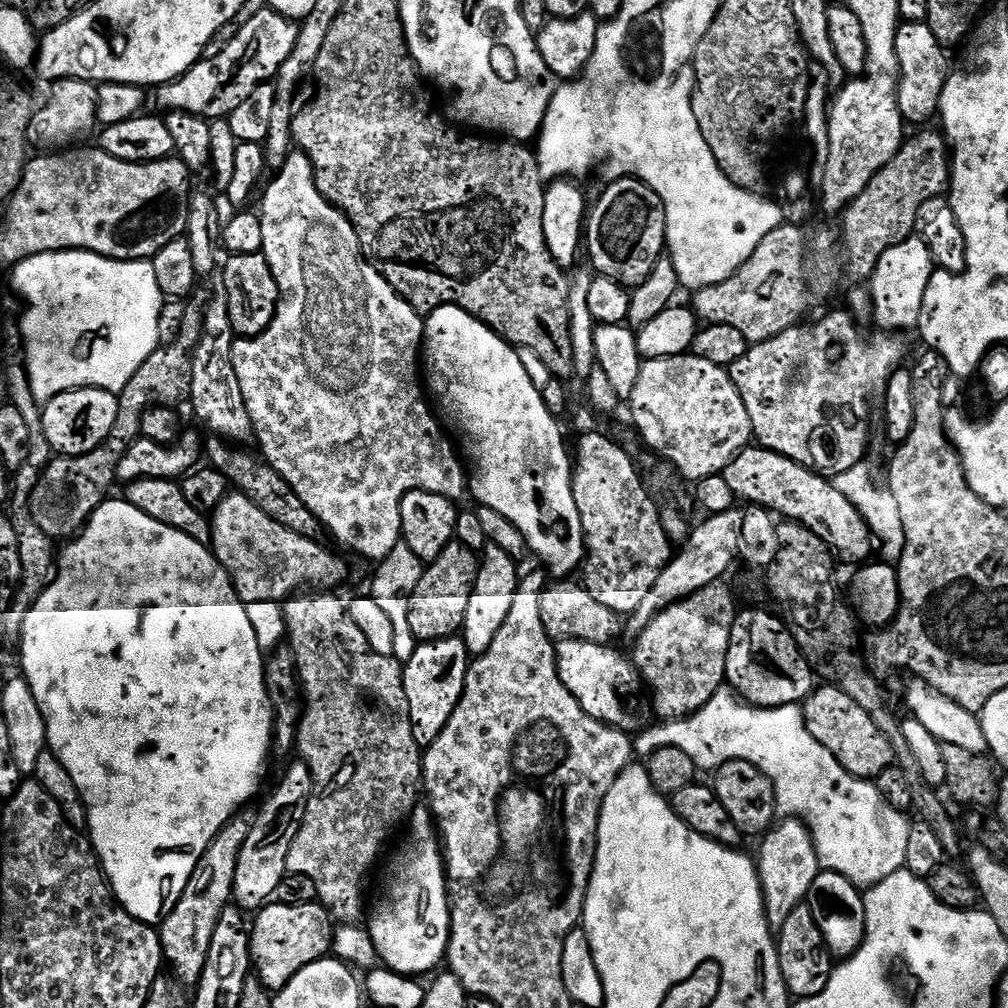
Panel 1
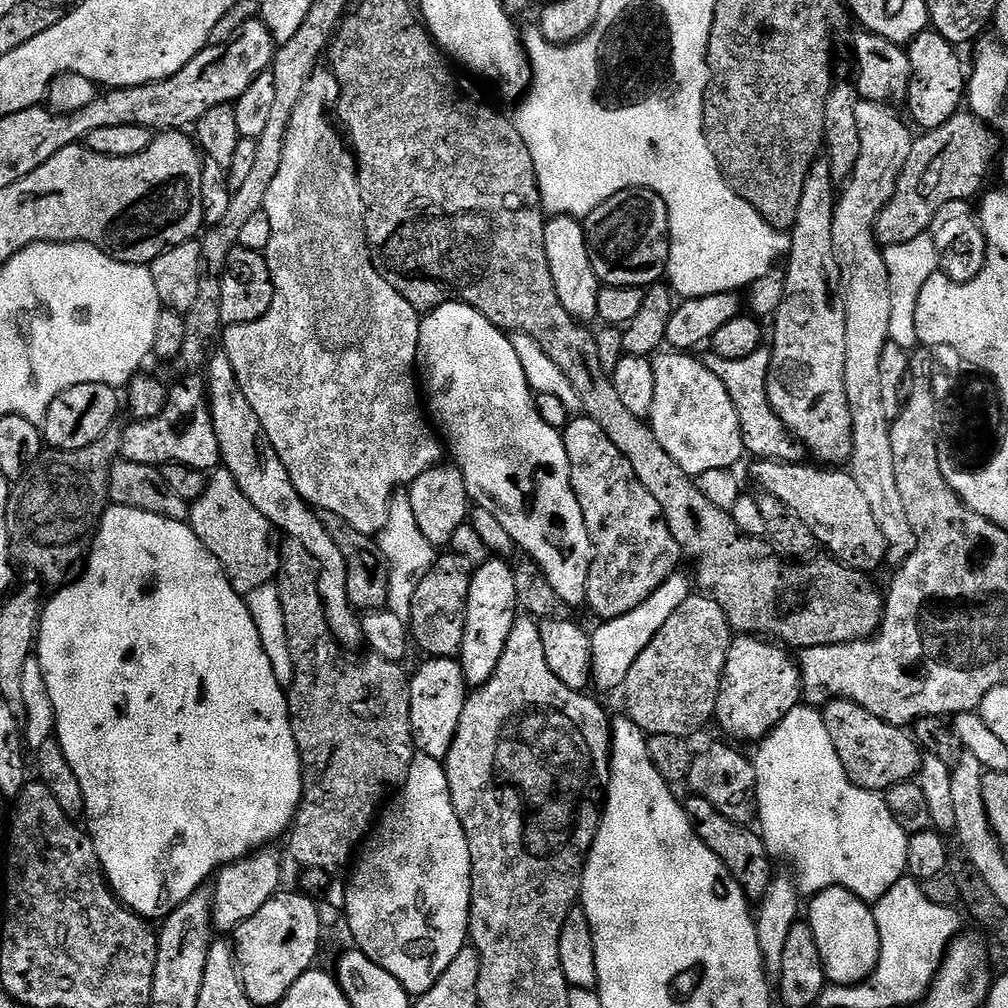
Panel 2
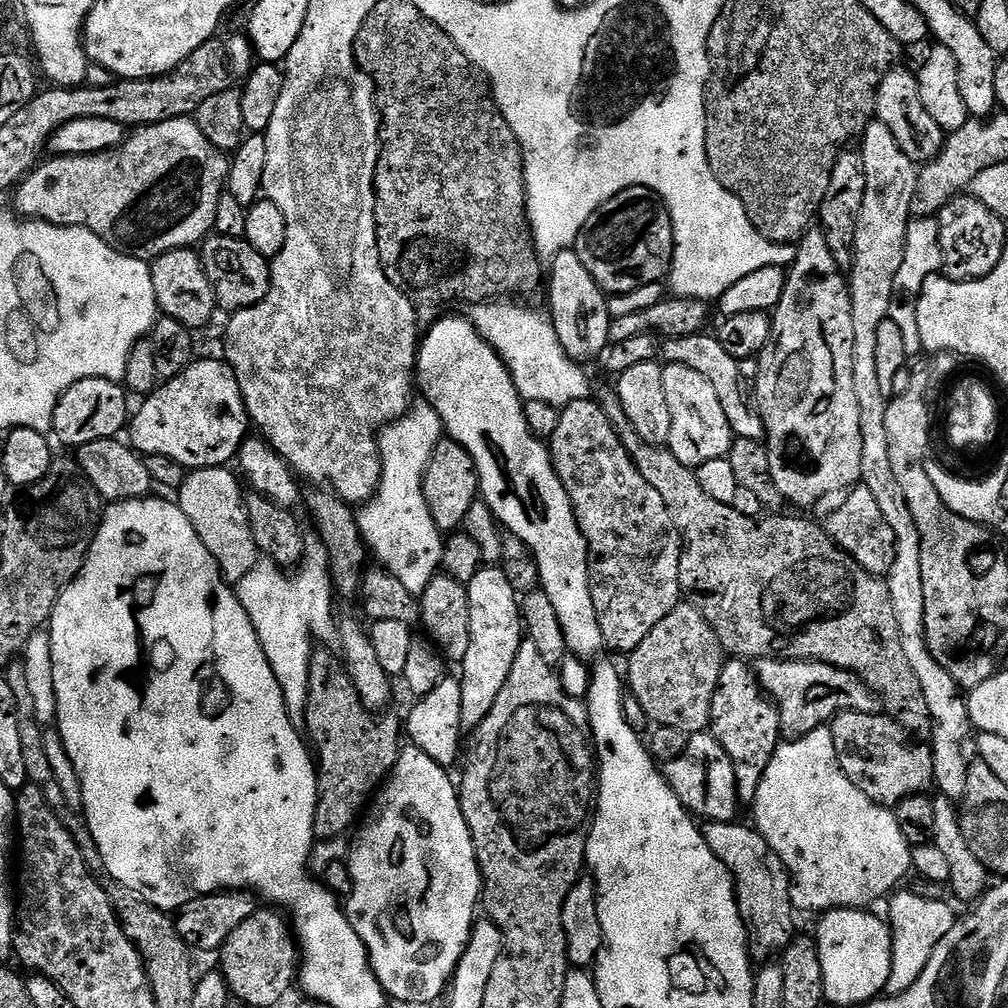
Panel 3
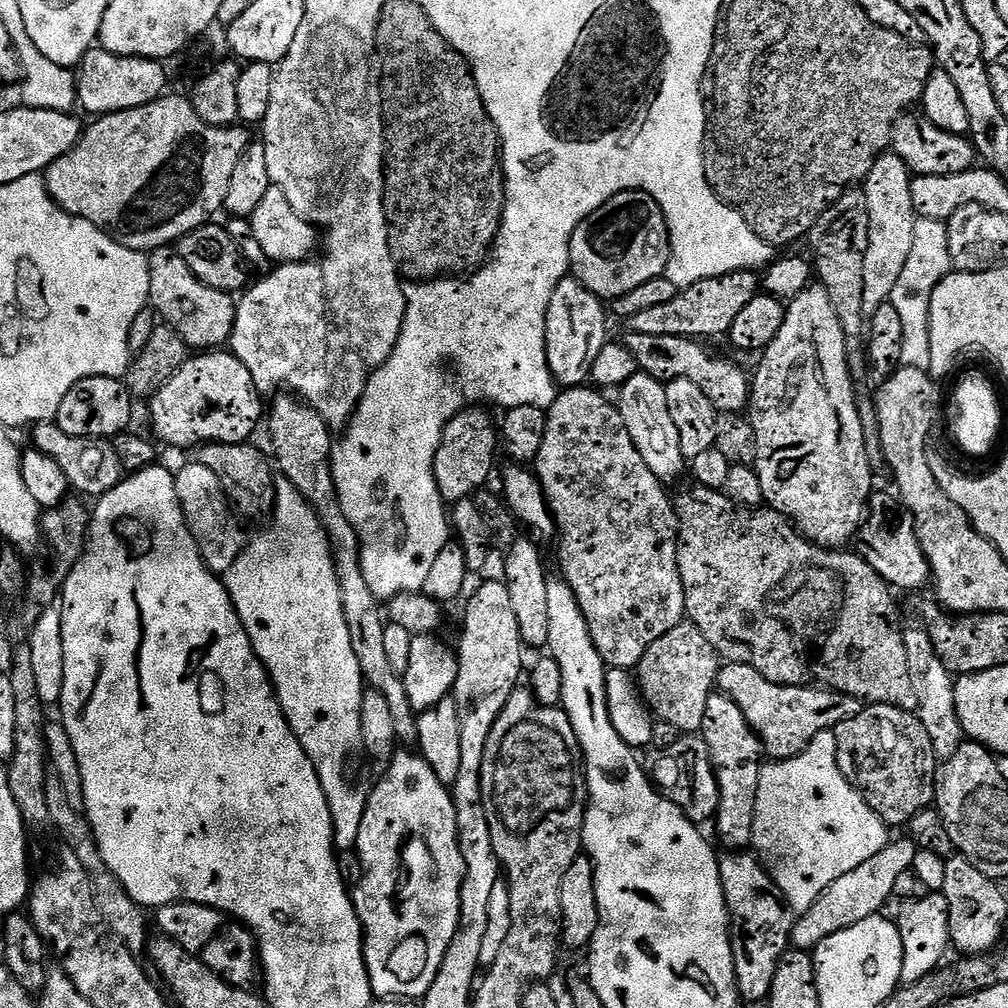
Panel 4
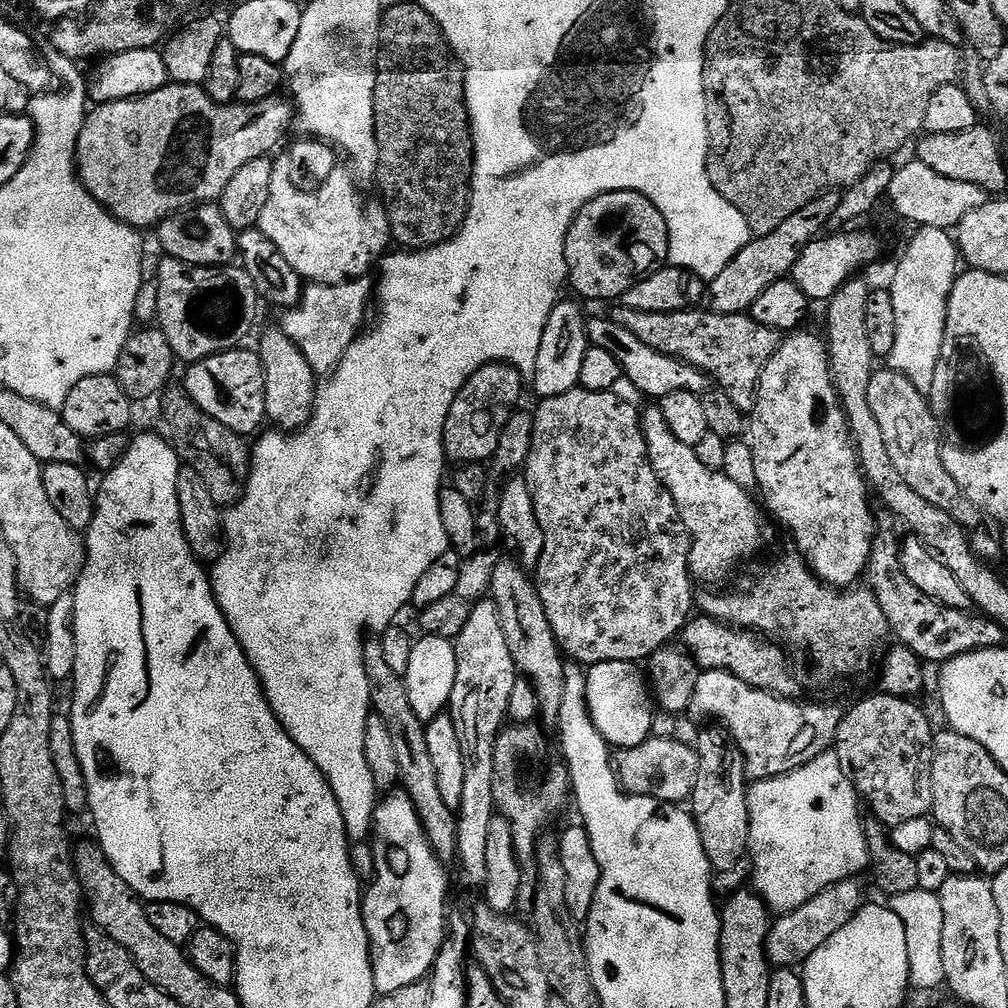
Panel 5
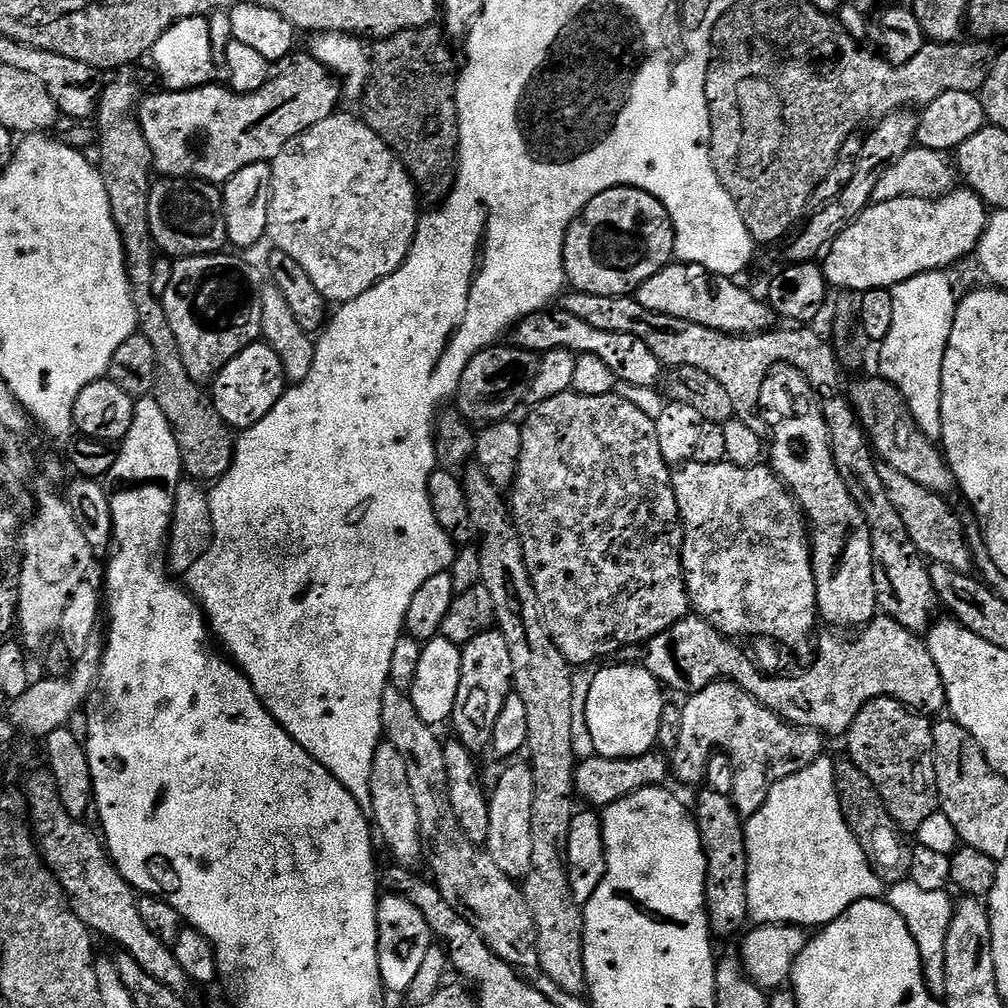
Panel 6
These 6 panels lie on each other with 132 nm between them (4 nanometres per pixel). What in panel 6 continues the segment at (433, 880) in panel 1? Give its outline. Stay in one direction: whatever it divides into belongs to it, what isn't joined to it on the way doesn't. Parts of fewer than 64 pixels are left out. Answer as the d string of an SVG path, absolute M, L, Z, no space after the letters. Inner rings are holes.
M391 894L376 905L378 922L378 966L380 980L389 993L407 993L414 982L422 961L426 959L426 950L434 942L432 931L428 929L426 918L408 901L403 894Z

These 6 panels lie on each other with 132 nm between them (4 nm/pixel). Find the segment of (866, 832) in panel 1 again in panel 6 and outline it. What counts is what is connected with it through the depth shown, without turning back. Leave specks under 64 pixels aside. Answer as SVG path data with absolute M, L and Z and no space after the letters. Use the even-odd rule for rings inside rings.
M828 758L816 760L810 766L806 766L806 770L798 770L798 774L781 775L773 783L762 810L758 810L754 815L747 817L744 825L744 837L746 838L746 862L748 863L748 869L746 870L748 918L753 925L794 924L797 928L816 930L825 924L834 922L843 912L850 910L850 906L854 906L863 900L879 900L885 895L885 884L880 881L878 874L872 871L872 865L869 864L862 846L856 841L850 826L844 820L844 815L838 802L838 794L836 793L836 766L831 759L829 761Z

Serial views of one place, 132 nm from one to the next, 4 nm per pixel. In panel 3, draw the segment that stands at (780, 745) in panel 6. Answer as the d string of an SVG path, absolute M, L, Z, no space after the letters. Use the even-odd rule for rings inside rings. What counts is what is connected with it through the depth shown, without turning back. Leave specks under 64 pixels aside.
M765 656L755 661L754 671L760 687L772 697L780 711L780 730L785 737L805 736L825 727L841 712L879 713L882 705L876 695L854 675L817 660L778 660Z

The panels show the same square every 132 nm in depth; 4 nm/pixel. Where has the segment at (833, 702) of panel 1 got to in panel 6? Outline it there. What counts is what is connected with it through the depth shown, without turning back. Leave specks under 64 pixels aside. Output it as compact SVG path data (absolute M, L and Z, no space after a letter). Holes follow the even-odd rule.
M890 696L872 700L854 718L848 740L847 759L852 760L878 790L886 810L905 833L915 833L938 810L940 791L936 781L936 758L932 754L933 721L913 712Z

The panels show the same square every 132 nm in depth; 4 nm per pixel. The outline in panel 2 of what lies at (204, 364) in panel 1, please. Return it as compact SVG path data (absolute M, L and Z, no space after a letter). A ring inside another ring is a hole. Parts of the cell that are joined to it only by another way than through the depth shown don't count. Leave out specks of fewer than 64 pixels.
M223 350L217 351L215 356L216 353L206 364L206 391L223 471L230 473L234 482L238 482L238 490L242 490L242 494L246 494L246 498L250 498L255 508L279 531L281 528L287 539L306 546L310 558L314 558L316 563L318 594L324 603L326 622L330 622L334 638L345 650L361 647L364 644L364 622L346 594L346 558L342 558L338 544L330 538L317 509L307 504L298 490L294 490L294 482L290 482L290 474L286 474L286 466L282 466L278 450L274 450L270 438L266 438L266 430L262 430L262 422L258 422L254 406L246 402L246 394L242 394L242 386L238 386L230 358Z

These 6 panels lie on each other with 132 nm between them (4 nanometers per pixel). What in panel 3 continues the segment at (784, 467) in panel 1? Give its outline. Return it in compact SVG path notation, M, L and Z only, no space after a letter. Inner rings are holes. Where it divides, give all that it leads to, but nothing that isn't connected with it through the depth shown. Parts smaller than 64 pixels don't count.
M857 486L844 498L845 500L829 514L828 521L823 521L824 531L847 556L853 556L856 559L858 566L862 566L875 576L887 577L890 566L894 566L896 553L894 530L890 530L886 518L882 518L882 510L868 488Z

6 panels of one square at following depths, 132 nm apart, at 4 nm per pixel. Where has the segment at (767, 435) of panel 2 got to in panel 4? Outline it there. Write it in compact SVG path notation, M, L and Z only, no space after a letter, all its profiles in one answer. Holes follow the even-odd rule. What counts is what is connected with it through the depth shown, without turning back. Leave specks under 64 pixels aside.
M629 331L623 337L623 344L634 354L641 372L655 380L669 381L678 378L690 378L697 384L702 394L710 398L717 413L743 413L750 404L750 376L744 373L732 360L724 356L715 356L703 348L699 339L690 336L671 337L665 334L640 334Z

